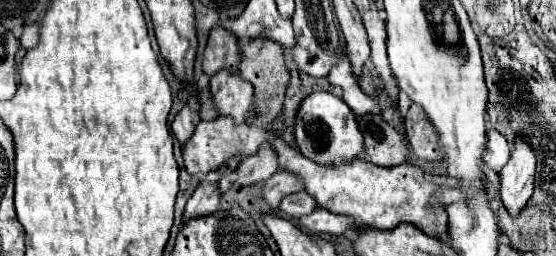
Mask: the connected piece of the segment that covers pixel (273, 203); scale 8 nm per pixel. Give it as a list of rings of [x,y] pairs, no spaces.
[[[287,169],[285,171],[279,171],[275,173],[273,177],[269,177],[263,185],[263,197],[267,201],[267,205],[271,209],[277,209],[277,205],[281,203],[281,199],[285,195],[291,195],[291,193],[299,193],[303,191],[305,185],[301,179],[297,179],[297,175],[291,175]]]

